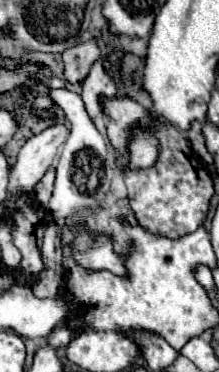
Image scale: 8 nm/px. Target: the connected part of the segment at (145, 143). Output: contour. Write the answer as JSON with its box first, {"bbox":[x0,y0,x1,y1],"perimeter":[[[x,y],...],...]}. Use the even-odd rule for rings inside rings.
{"bbox":[129,130,157,168],"perimeter":[[[133,130],[129,142],[129,166],[131,168],[147,168],[157,160],[157,140],[149,130]]]}

